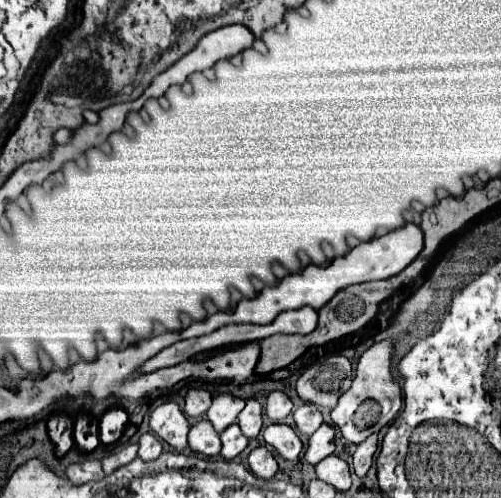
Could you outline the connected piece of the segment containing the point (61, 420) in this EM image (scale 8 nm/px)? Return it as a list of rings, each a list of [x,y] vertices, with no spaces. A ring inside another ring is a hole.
[[[65,414],[53,416],[47,422],[47,430],[49,430],[49,438],[55,446],[55,456],[63,458],[69,452],[69,448],[73,446],[73,418],[65,416]]]

